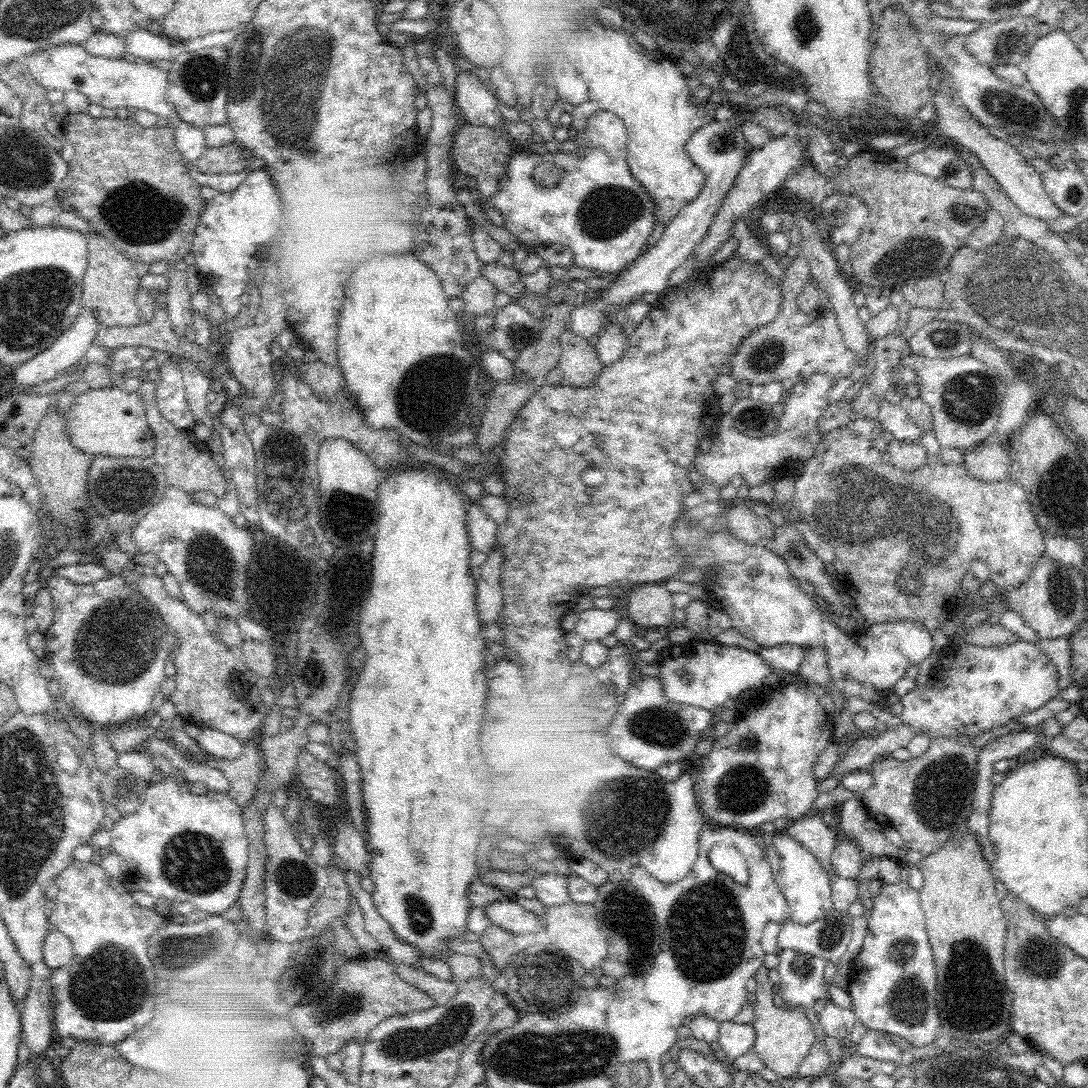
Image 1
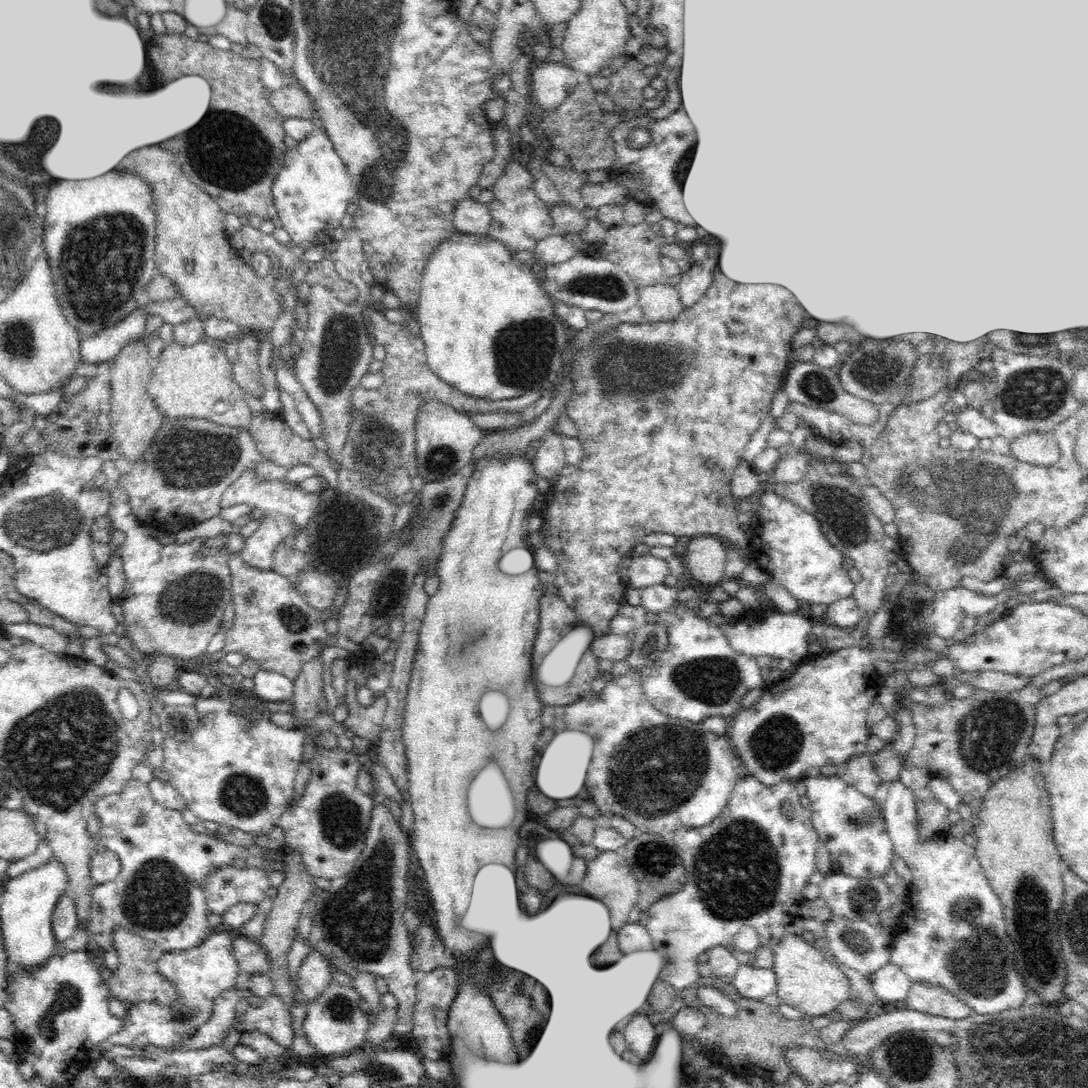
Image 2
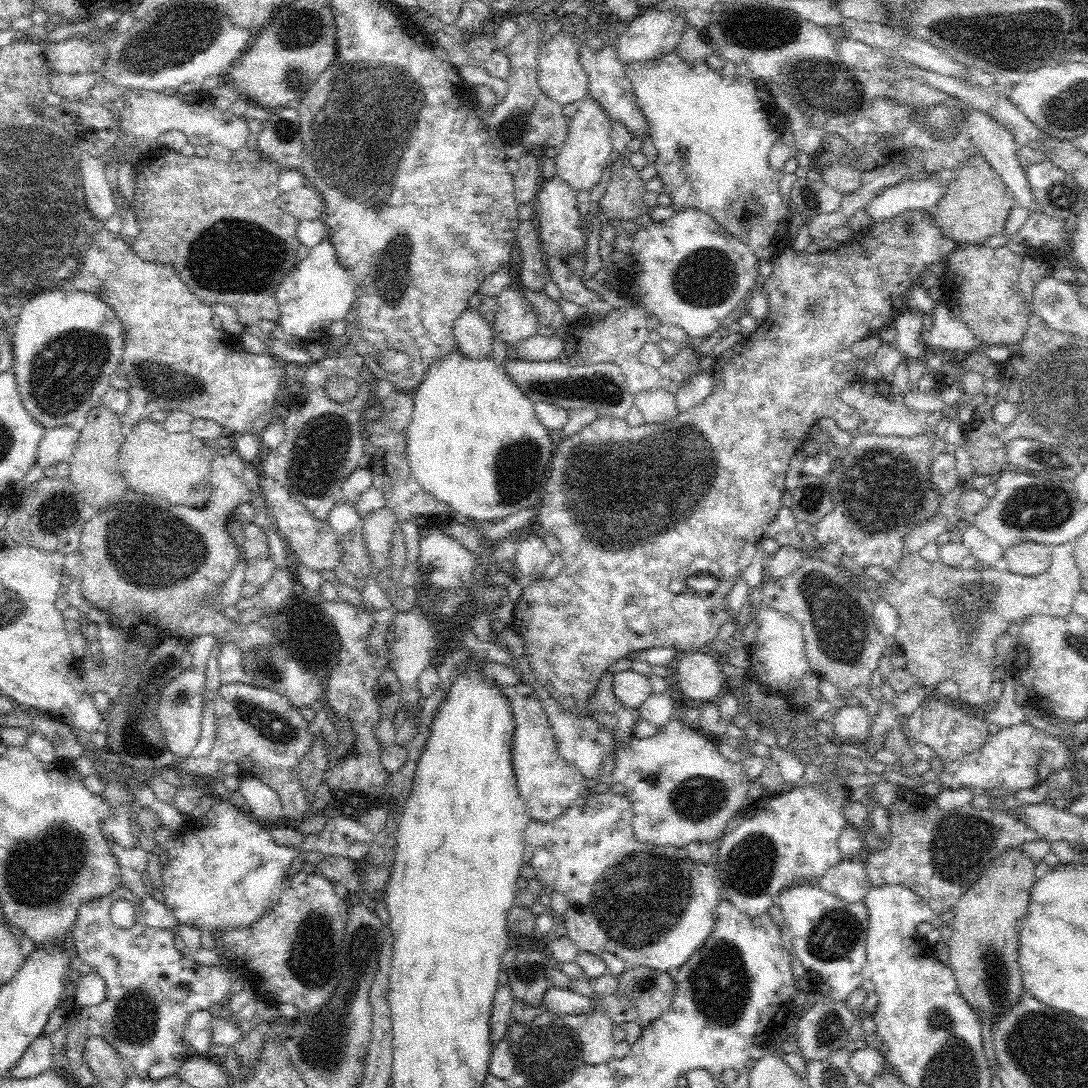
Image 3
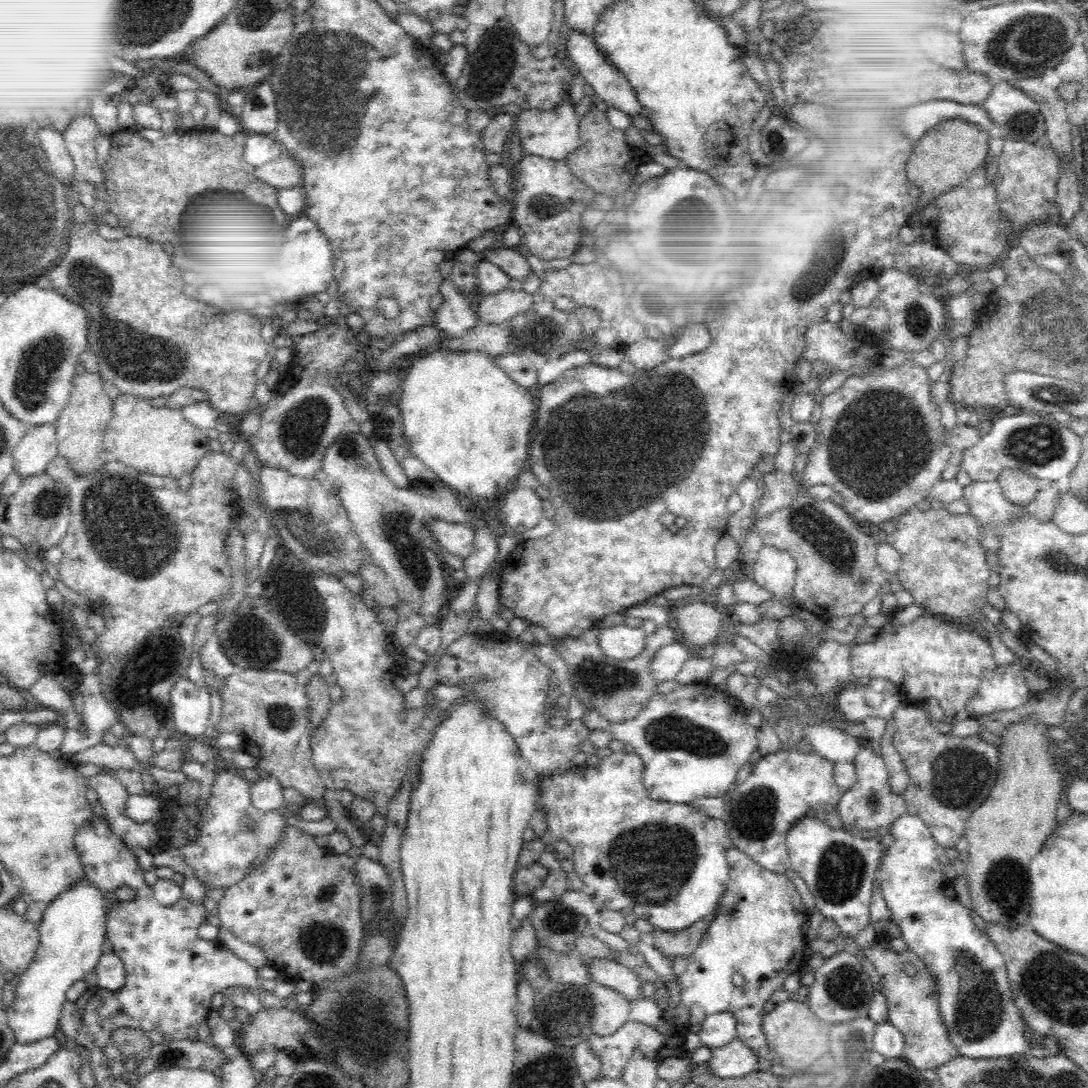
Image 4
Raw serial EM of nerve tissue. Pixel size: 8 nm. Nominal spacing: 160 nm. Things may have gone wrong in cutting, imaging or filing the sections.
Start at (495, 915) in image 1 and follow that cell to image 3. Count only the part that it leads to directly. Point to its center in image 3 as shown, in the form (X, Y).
(562, 1002)

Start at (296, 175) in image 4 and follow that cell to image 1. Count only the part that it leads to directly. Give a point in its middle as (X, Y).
(228, 160)

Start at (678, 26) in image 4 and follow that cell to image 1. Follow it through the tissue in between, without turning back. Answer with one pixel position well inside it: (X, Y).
(654, 100)

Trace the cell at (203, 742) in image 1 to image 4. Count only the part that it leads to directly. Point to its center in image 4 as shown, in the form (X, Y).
(267, 792)

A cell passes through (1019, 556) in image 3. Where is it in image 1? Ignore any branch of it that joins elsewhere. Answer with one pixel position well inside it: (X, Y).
(990, 463)

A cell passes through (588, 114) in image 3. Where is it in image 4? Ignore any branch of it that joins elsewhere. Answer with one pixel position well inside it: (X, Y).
(553, 134)

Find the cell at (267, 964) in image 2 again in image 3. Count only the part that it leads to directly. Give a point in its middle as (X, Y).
(205, 1076)

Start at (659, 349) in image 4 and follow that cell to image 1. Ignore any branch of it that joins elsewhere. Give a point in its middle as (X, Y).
(581, 366)

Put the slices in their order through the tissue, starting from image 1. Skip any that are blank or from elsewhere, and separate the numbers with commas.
1, 2, 3, 4

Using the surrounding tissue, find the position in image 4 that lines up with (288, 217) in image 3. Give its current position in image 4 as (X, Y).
(262, 190)

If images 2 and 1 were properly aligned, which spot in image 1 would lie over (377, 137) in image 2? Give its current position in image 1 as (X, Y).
(313, 176)

